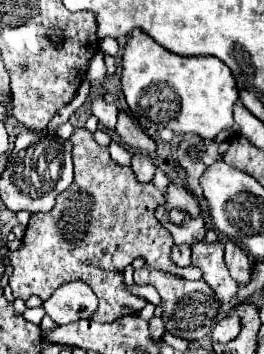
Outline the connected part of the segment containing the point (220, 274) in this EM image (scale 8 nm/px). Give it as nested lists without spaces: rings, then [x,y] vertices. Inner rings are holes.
[[[197,242],[193,244],[193,256],[191,262],[193,266],[203,270],[203,280],[215,290],[221,302],[231,300],[237,294],[237,282],[231,280],[227,266],[223,262],[223,242]]]

